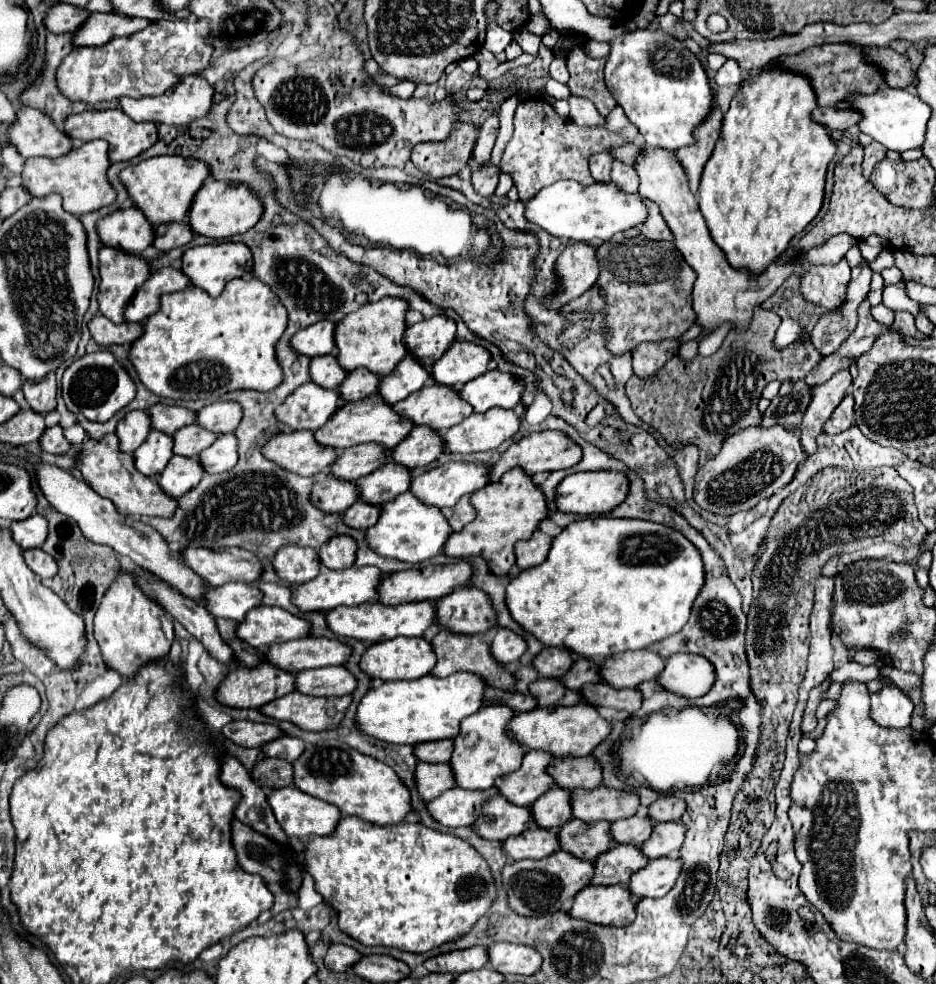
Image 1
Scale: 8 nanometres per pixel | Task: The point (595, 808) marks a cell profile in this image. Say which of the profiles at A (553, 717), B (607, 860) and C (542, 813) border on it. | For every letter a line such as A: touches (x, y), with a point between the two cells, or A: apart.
A: apart
B: apart
C: touches (569, 804)

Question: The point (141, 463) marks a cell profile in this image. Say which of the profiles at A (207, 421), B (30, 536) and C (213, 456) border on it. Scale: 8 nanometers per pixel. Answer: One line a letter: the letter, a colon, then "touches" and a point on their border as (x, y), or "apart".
A: apart
B: apart
C: apart

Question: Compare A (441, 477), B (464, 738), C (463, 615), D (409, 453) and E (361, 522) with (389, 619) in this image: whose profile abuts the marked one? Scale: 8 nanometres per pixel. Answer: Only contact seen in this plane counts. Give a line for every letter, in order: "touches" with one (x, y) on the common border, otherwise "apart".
A: apart
B: apart
C: touches (434, 613)
D: apart
E: apart

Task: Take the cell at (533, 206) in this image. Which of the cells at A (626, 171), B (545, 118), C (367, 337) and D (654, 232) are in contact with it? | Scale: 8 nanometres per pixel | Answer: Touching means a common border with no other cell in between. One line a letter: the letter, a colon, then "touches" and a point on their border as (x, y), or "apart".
A: touches (622, 190)
B: touches (557, 181)
C: apart
D: touches (646, 211)

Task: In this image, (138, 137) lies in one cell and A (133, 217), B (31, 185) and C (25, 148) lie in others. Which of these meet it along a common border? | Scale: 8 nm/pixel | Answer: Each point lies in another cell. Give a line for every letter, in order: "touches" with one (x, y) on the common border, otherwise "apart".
A: apart
B: touches (107, 146)
C: touches (66, 135)

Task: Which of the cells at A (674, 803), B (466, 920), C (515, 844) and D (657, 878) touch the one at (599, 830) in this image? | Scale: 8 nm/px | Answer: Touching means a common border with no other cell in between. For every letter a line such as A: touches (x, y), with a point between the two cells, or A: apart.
A: apart
B: apart
C: touches (558, 840)
D: apart

